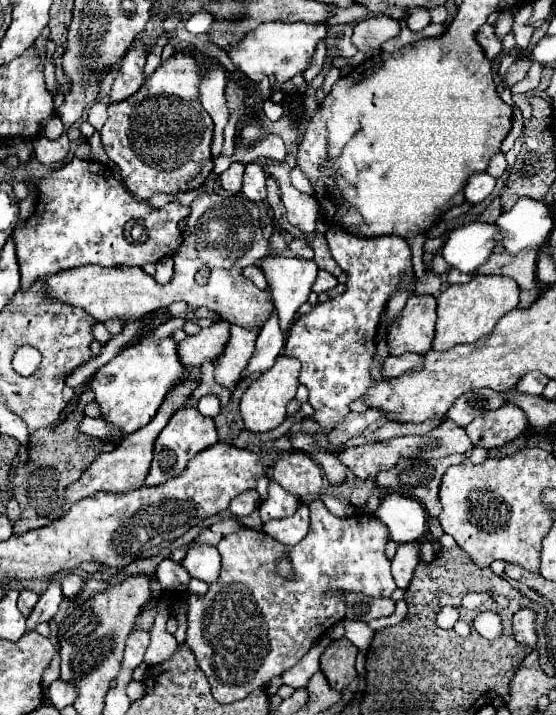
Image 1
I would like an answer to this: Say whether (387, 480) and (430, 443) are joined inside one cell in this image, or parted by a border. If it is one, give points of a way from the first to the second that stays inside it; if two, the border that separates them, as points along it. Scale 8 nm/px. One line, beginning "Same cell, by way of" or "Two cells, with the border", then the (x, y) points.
Two cells, with the border (375, 481), (378, 473), (388, 469), (392, 470), (403, 458), (429, 461), (453, 454), (465, 454)

